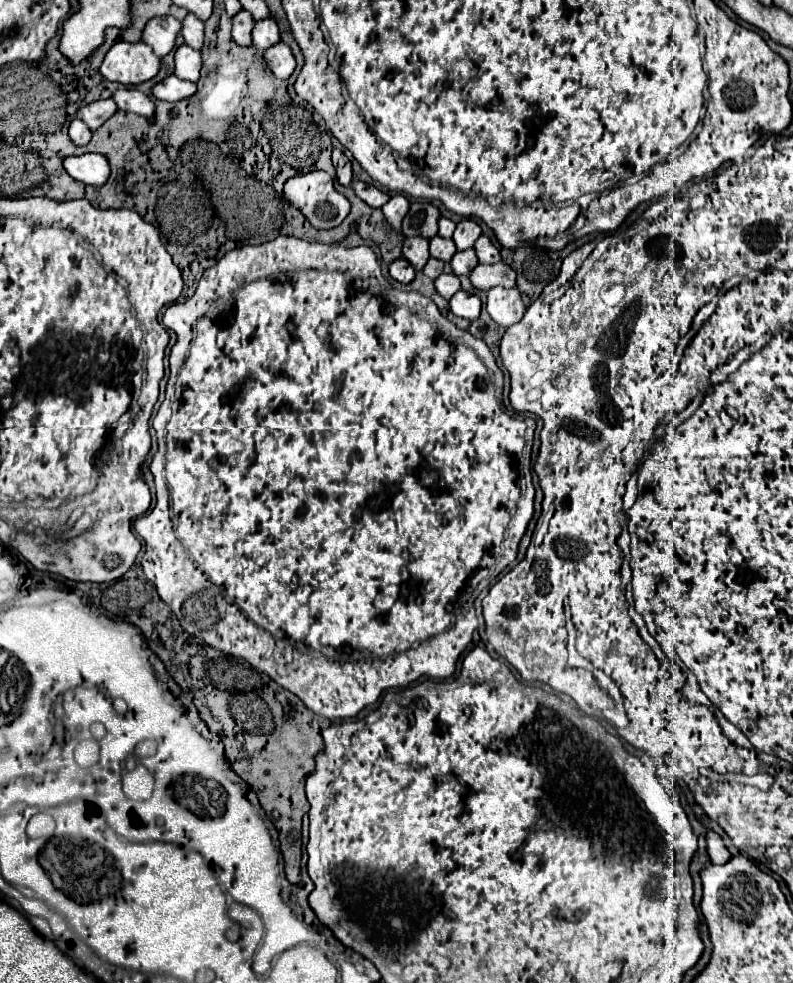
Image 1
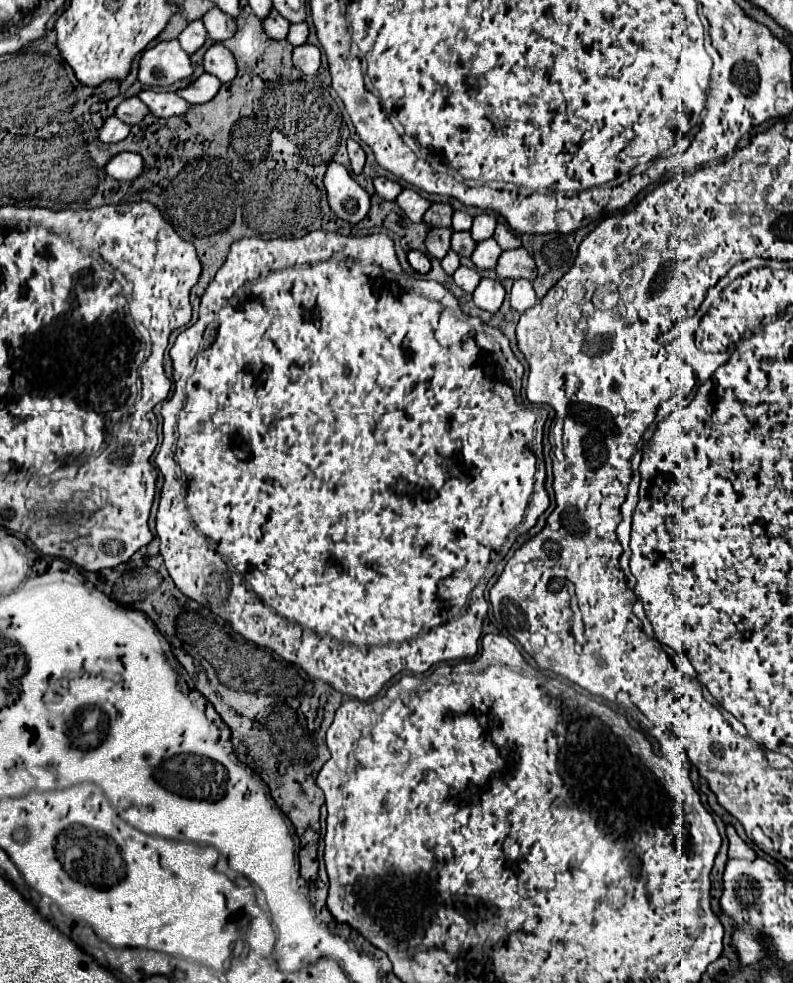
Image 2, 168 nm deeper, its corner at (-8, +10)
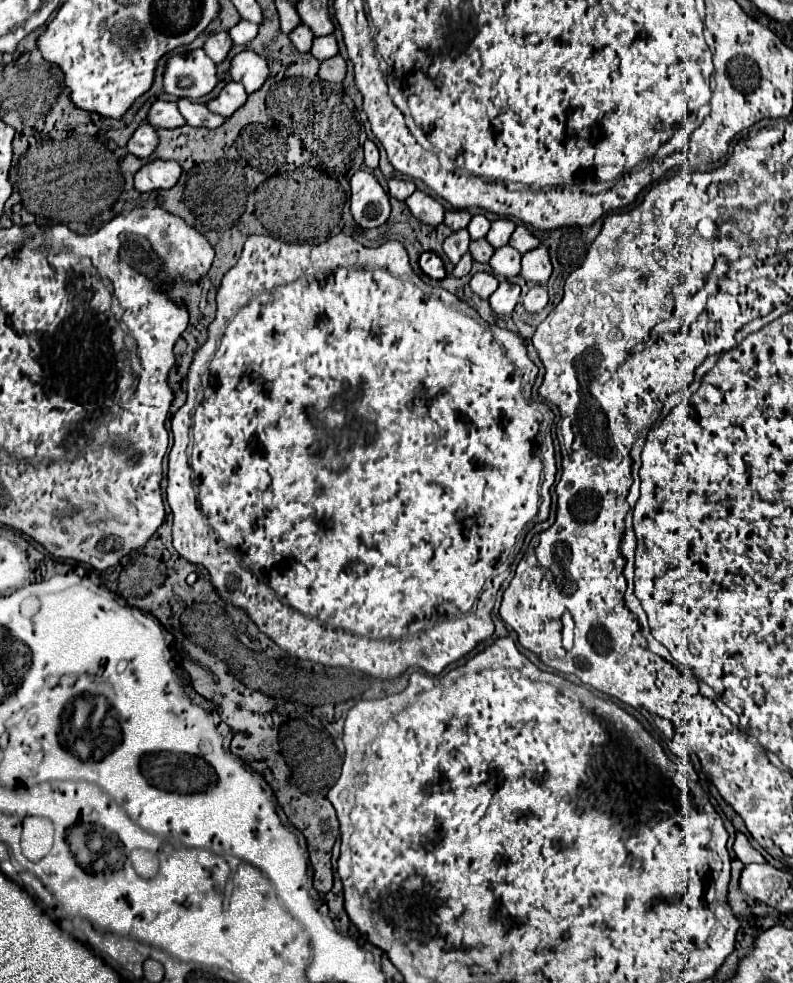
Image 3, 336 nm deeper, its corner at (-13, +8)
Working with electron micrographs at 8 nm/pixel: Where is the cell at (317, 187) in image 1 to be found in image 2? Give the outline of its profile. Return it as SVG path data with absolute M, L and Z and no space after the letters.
M331 162L325 174L325 188L331 210L345 222L361 222L371 206L371 198L349 174L349 170L337 162Z

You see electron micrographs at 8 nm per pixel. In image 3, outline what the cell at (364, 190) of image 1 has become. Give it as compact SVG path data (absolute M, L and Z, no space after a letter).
M392 178L392 180L388 180L388 190L390 190L390 196L394 196L398 200L406 200L416 190L416 186L412 180Z

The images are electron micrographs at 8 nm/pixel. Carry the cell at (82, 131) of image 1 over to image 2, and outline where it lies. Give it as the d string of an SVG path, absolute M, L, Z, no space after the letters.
M113 116L113 118L107 118L103 128L99 130L99 140L107 142L107 144L115 144L115 142L125 140L129 136L129 130L131 130L129 124L125 124Z

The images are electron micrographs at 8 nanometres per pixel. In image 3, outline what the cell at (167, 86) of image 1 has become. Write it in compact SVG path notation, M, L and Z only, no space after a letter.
M228 82L224 84L222 92L218 94L218 98L210 100L206 104L206 108L210 112L216 112L220 116L230 116L234 110L238 110L244 102L246 102L246 90L242 90L242 84L238 82Z

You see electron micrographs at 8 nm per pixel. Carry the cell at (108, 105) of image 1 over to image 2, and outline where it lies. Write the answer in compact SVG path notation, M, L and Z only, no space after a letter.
M137 96L123 100L123 102L119 104L117 112L115 112L115 116L117 116L119 120L123 120L123 122L127 122L127 124L131 124L131 126L137 124L137 122L141 122L147 114L151 114L151 110L149 110Z

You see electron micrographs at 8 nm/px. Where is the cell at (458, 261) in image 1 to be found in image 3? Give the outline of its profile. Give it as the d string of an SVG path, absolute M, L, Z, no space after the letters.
M502 246L502 248L494 250L494 254L490 258L490 266L498 276L512 278L512 276L518 276L520 258L522 258L522 254L518 250L514 250L512 246Z

